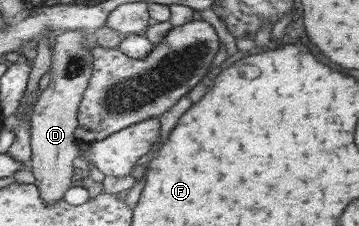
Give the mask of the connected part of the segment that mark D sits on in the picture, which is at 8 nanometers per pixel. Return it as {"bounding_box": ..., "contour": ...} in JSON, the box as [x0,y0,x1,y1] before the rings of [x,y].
{"bounding_box":[30,29,95,203],"contour":[[[71,29],[58,32],[54,52],[52,53],[52,68],[49,72],[49,85],[42,92],[38,103],[34,106],[32,116],[32,160],[30,170],[35,176],[35,184],[42,191],[45,203],[59,203],[65,192],[73,186],[78,178],[78,171],[73,166],[75,158],[79,158],[81,135],[79,129],[79,106],[94,72],[95,57],[91,50],[95,47],[94,39],[87,40],[85,34],[90,30]]]}

